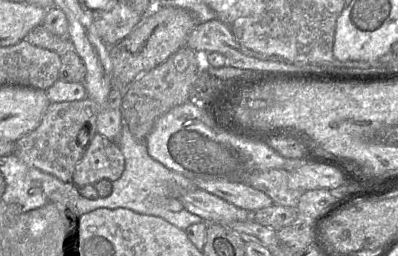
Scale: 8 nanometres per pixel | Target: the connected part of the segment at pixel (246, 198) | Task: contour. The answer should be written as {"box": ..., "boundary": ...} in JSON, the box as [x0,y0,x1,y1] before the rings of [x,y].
{"box":[173,171,274,212],"boundary":[[[175,171],[173,180],[178,186],[187,189],[200,188],[250,212],[274,204],[267,194],[245,183],[189,178]]]}

